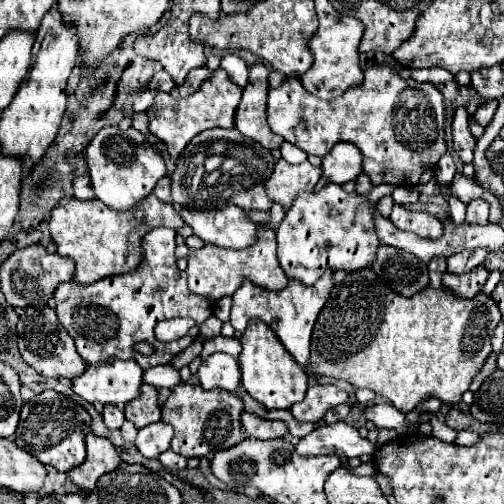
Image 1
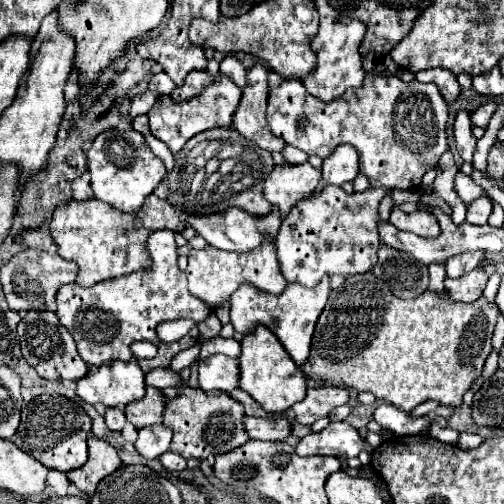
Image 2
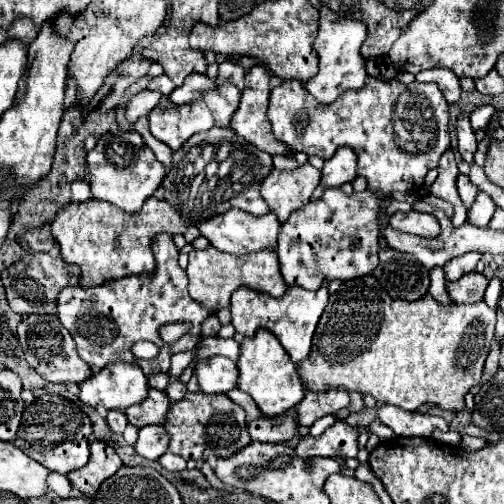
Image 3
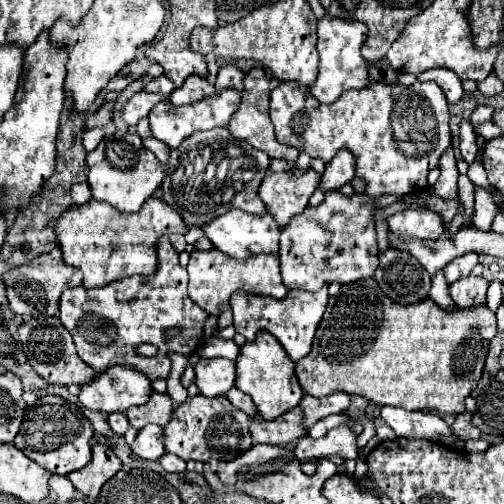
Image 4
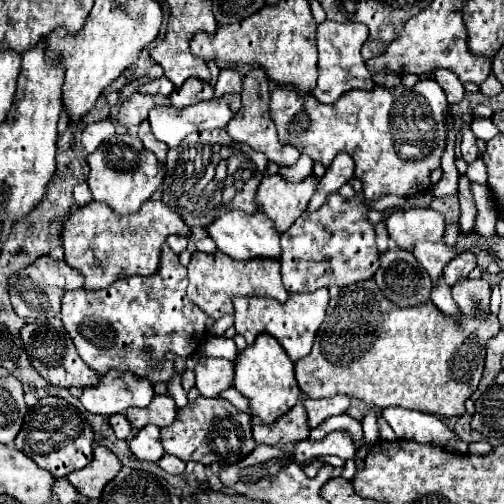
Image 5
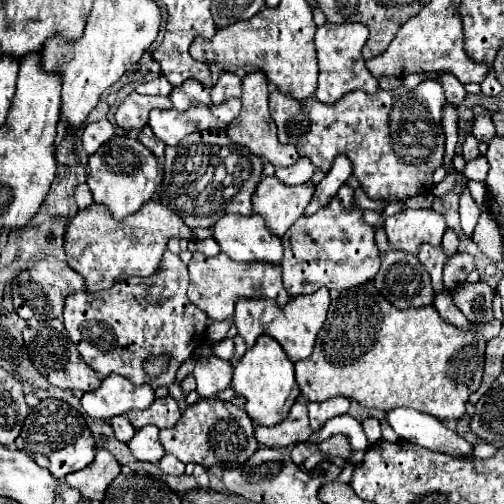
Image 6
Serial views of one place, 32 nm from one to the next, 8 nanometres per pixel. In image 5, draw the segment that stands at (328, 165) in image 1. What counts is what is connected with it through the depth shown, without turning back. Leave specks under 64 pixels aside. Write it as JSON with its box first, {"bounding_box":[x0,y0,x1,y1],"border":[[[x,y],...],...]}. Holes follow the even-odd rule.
{"bounding_box":[308,152,354,210],"border":[[[344,152],[338,154],[330,164],[330,168],[326,170],[324,178],[318,182],[318,188],[308,204],[308,210],[318,210],[326,202],[328,194],[338,192],[338,188],[344,186],[352,176],[354,176],[354,160]]]}

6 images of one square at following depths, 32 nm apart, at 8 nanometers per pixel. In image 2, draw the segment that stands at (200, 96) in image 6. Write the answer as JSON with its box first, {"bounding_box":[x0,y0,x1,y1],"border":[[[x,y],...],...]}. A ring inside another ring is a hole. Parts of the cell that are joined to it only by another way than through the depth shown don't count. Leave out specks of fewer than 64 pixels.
{"bounding_box":[170,70,214,102],"border":[[[200,70],[190,72],[190,74],[186,76],[184,84],[182,84],[182,86],[178,86],[178,88],[174,88],[174,92],[170,94],[170,98],[172,98],[172,100],[176,100],[176,102],[190,100],[190,98],[198,96],[198,94],[202,92],[202,88],[204,88],[204,86],[212,84],[212,80],[214,80],[214,78],[212,78],[208,72],[200,72]]]}

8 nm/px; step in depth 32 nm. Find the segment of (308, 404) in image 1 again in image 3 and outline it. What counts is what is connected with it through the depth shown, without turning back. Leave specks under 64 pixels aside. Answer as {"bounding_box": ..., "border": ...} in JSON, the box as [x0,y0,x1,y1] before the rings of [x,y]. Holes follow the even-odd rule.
{"bounding_box":[296,390,350,428],"border":[[[330,390],[324,394],[306,392],[304,400],[296,406],[298,420],[302,426],[310,428],[318,418],[334,414],[340,408],[346,408],[348,402],[350,402],[350,398],[348,398],[348,392],[344,392],[344,390]]]}

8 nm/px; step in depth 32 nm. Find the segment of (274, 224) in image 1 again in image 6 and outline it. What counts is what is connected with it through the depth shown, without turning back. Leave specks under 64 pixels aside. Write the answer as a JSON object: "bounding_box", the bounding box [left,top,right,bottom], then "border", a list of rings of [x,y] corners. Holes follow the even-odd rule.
{"bounding_box":[212,214,282,262],"border":[[[228,214],[212,226],[222,252],[236,262],[282,262],[282,240],[272,236],[262,216]]]}

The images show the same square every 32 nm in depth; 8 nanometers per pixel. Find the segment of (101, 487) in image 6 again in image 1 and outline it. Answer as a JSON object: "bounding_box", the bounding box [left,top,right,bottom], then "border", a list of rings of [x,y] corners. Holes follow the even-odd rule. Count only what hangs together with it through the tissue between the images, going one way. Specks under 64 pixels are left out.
{"bounding_box":[68,432,122,494],"border":[[[92,432],[86,436],[86,450],[88,454],[84,464],[72,468],[72,472],[68,472],[68,478],[88,494],[92,492],[92,488],[96,488],[96,480],[104,476],[104,472],[116,470],[122,460],[110,440],[94,436]]]}

